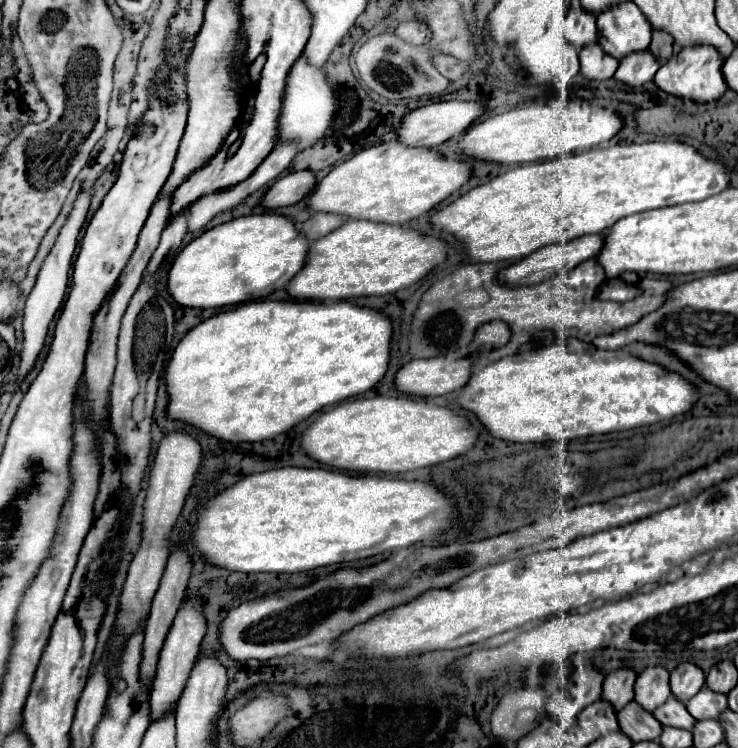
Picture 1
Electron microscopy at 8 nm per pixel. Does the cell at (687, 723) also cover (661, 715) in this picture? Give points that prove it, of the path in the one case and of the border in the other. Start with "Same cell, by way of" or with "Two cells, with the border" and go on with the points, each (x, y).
Same cell, by way of (667, 721)

